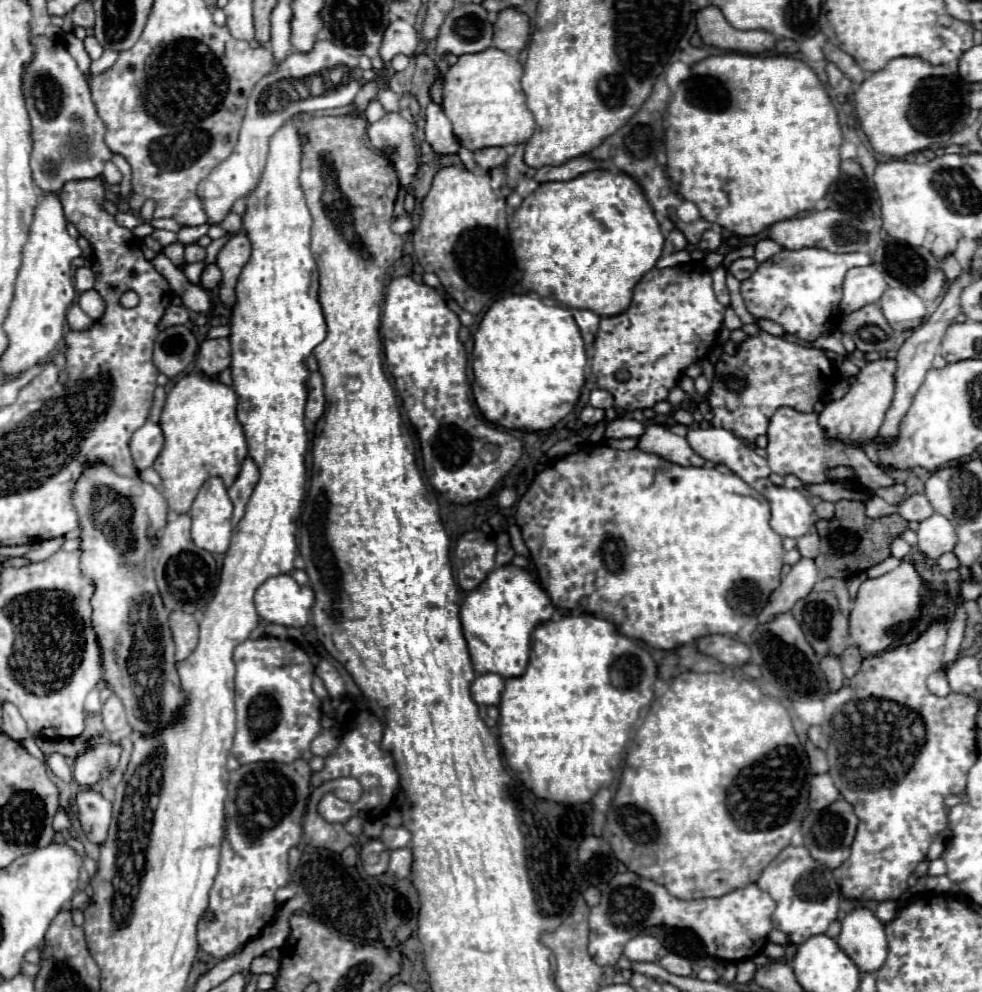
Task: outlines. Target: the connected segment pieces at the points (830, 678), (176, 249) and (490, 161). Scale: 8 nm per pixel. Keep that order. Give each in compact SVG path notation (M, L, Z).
M826 656L826 658L820 660L820 668L822 668L824 676L826 676L828 692L838 692L842 688L842 680L844 680L840 660L834 658L834 656Z
M174 242L174 244L166 246L166 248L164 248L164 252L166 252L166 256L172 260L172 264L174 264L174 266L178 266L178 268L184 268L184 266L186 266L186 260L184 260L184 248L182 248L182 244Z
M482 148L482 150L474 152L474 160L476 160L476 164L478 164L484 172L488 172L488 170L492 170L492 168L496 168L496 166L506 164L508 154L506 154L504 148Z

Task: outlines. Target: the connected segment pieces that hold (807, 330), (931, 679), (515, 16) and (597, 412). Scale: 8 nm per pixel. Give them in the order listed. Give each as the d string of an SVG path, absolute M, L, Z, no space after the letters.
M822 248L782 250L770 260L762 262L754 276L742 282L742 298L746 308L756 318L770 318L786 328L788 334L800 340L816 340L824 332L832 332L840 324L840 300L842 282L850 268L868 266L872 260L868 254L834 254Z
M938 670L938 672L930 674L928 676L928 688L936 696L948 696L950 694L950 686L948 686L948 680L946 680L946 672Z
M506 8L494 24L494 46L504 52L520 52L530 34L528 16L516 8Z
M586 406L582 412L580 412L580 420L586 422L586 424L596 424L604 418L604 410L600 408L594 408L594 406Z

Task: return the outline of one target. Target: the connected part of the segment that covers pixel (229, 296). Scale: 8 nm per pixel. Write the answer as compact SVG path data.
M236 234L234 238L230 238L218 254L216 266L224 274L220 298L226 306L232 306L236 300L234 298L234 286L236 286L236 280L242 272L242 266L248 262L248 258L250 258L250 240L246 234Z

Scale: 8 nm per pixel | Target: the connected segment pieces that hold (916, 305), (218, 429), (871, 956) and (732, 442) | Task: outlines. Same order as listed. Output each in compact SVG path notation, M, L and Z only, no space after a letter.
M888 288L880 298L880 308L896 332L918 328L926 314L924 302L908 288Z
M204 372L182 376L170 390L160 428L164 432L164 448L154 462L154 470L162 478L162 492L172 510L188 512L198 490L210 476L220 476L230 488L248 456L248 446L240 422L236 420L238 394L232 386L222 384Z
M856 906L842 920L840 948L856 962L860 972L876 972L888 956L884 924L866 906Z
M696 428L688 432L686 440L702 458L728 466L746 484L770 476L766 458L760 458L754 450L744 446L740 438L724 428Z

